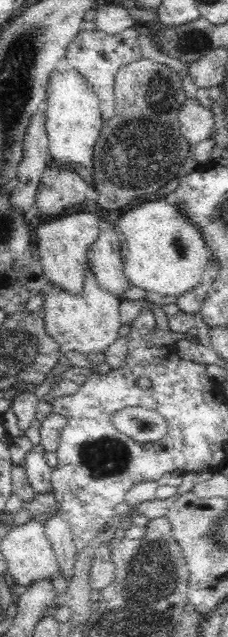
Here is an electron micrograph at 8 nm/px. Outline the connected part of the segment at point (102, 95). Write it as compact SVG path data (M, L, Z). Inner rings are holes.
M136 26L127 28L118 34L108 34L96 29L81 30L69 42L64 58L56 65L57 70L76 69L84 75L86 81L92 85L94 92L98 95L101 116L104 121L109 121L116 114L114 113L114 108L116 108L114 96L116 73L127 64L142 58L138 41L140 33L141 29Z

